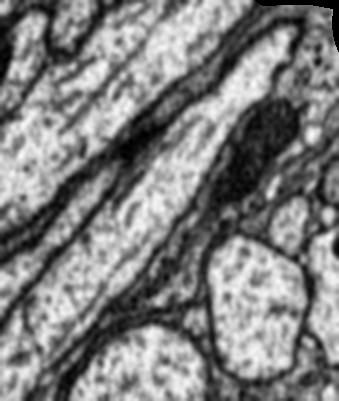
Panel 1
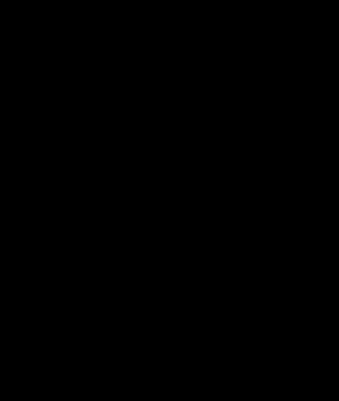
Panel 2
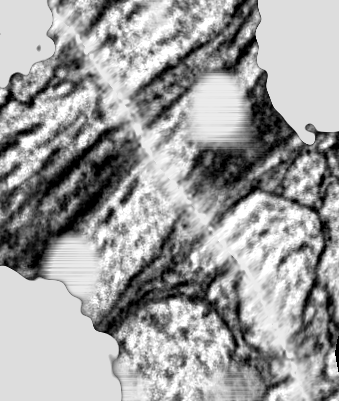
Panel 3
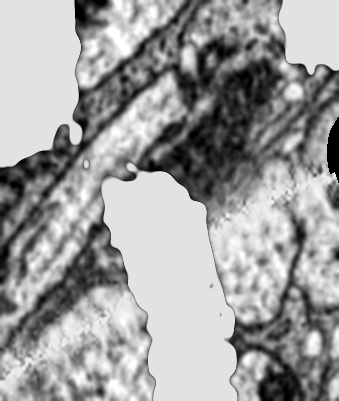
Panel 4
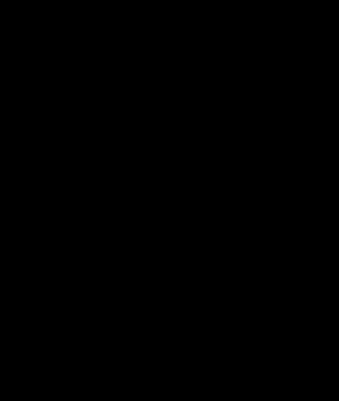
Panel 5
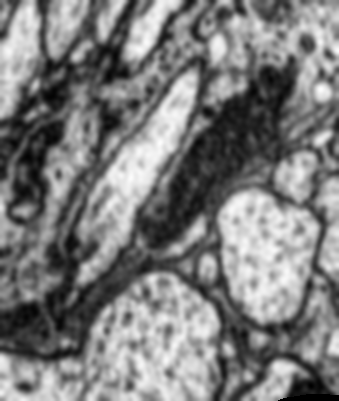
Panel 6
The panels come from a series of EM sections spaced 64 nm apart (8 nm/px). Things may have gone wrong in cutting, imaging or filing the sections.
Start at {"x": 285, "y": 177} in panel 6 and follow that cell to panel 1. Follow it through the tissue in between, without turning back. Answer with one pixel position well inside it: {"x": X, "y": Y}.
{"x": 286, "y": 233}

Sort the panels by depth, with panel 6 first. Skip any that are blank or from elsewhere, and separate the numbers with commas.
6, 4, 3, 1

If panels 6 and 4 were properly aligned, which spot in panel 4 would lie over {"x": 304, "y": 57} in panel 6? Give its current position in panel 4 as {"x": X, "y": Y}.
{"x": 268, "y": 64}

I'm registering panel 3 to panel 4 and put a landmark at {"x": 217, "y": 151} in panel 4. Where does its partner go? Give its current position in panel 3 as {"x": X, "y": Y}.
{"x": 251, "y": 145}

